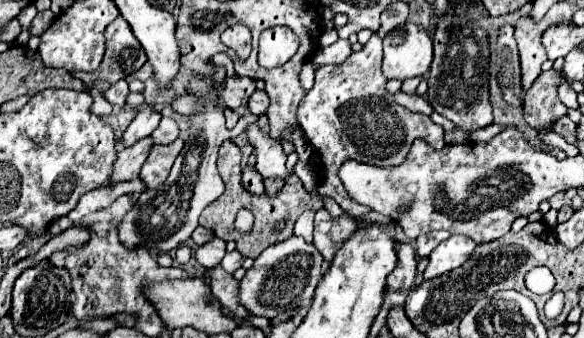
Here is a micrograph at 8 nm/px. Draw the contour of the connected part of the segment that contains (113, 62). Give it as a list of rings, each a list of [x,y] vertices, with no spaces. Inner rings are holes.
[[[118,16],[112,24],[104,30],[106,36],[106,52],[102,58],[102,64],[94,72],[71,72],[72,76],[80,78],[84,84],[104,82],[106,86],[116,84],[120,78],[126,78],[128,74],[142,68],[146,62],[146,54],[136,42],[136,36],[132,34],[132,28],[128,28],[128,22]]]

